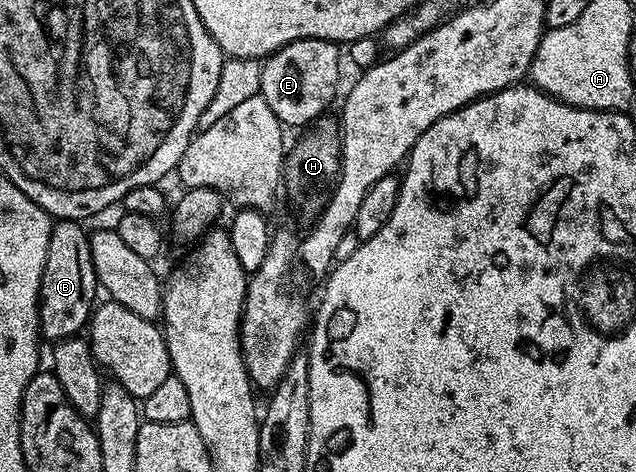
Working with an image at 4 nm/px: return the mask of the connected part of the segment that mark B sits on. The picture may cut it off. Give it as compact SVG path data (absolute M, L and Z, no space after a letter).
M61 219L51 224L49 249L39 286L39 334L44 340L78 336L91 318L95 291L100 290L100 285L93 269L89 231L83 227L86 226L74 219Z

